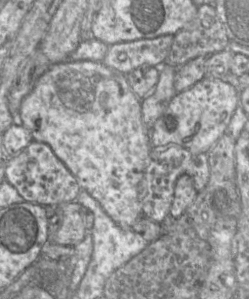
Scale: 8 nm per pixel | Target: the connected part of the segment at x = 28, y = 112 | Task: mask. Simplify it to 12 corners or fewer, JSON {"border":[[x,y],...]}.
{"border":[[102,62],[51,65],[16,121],[122,229],[142,216],[141,99]]}

